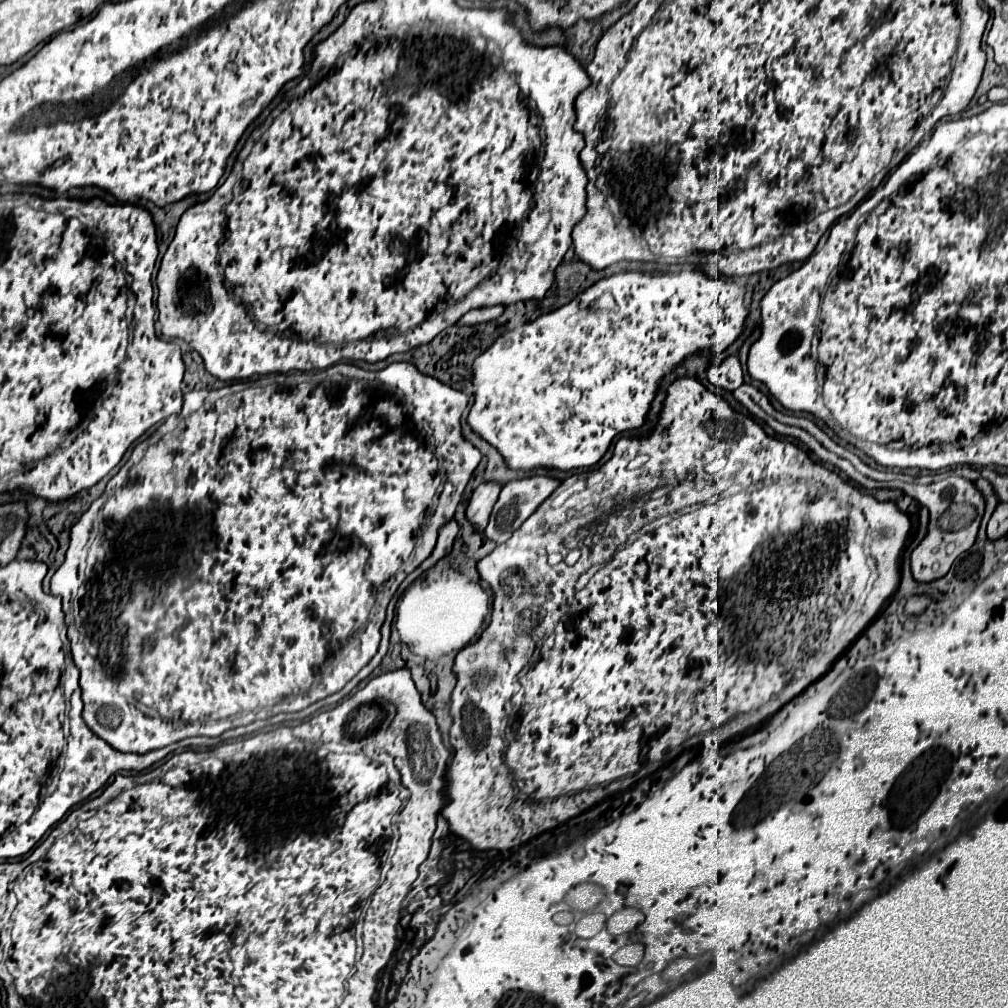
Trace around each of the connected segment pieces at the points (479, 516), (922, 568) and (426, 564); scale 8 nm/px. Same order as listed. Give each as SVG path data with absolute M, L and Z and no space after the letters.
M481 483L473 491L469 507L467 507L467 519L479 531L483 531L487 527L487 521L489 521L491 509L493 509L497 497L499 497L499 491L501 491L501 483Z
M955 475L947 477L939 483L931 483L931 485L909 485L909 483L901 483L901 481L897 485L899 485L897 489L901 489L903 493L907 493L909 497L913 497L915 501L919 501L921 505L925 505L929 509L927 535L911 553L913 577L915 577L915 581L923 581L923 583L939 579L951 569L953 561L975 543L977 529L979 529L979 523L983 517L983 507L985 507L983 497L969 479L955 477Z
M451 519L451 521L447 521L441 529L439 529L439 539L437 539L437 545L435 545L435 549L433 549L433 553L405 579L405 583L401 585L401 587L407 587L415 577L419 577L423 571L427 571L429 567L433 567L441 557L445 557L449 551L451 551L451 547L453 547L453 541L455 541L455 537L457 537L457 533L459 533L459 525L455 523L455 519Z

